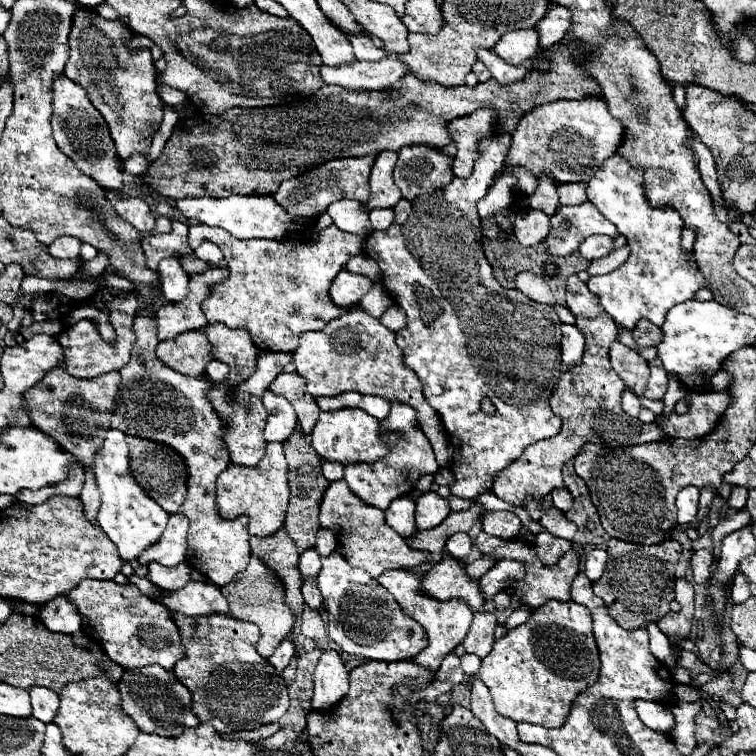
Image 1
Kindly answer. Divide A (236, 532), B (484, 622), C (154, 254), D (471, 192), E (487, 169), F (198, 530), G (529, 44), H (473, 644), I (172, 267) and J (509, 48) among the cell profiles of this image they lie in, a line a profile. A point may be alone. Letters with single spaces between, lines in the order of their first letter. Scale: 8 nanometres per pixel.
A F
B H
C
D E
G J
I

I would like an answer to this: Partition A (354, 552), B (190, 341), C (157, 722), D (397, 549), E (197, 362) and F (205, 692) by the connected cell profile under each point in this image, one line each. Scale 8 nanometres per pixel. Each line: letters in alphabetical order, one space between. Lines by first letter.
A D
B E
C
F

